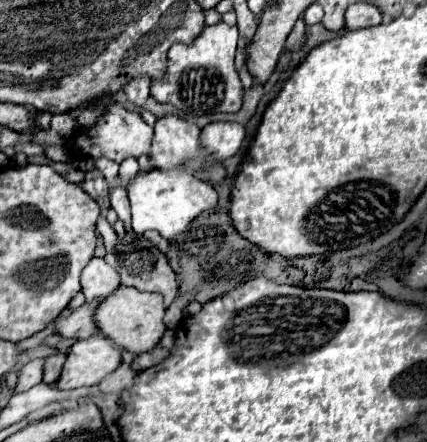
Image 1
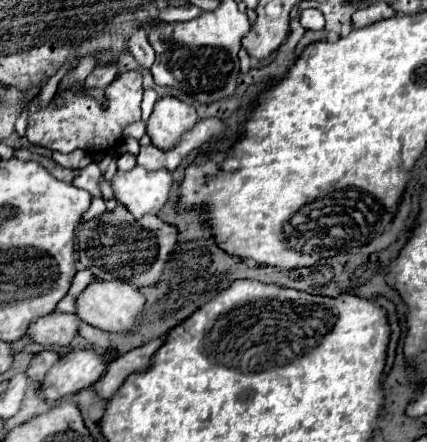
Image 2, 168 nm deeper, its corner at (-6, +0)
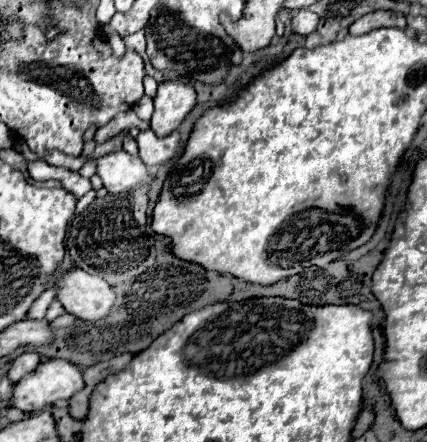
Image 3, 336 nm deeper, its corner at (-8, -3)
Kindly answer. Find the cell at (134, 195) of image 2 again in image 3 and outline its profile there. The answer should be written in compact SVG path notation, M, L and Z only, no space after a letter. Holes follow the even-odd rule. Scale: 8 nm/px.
M114 148L110 154L96 158L96 174L102 180L102 186L112 194L134 192L138 186L152 184L146 164L138 156L130 156L122 148Z

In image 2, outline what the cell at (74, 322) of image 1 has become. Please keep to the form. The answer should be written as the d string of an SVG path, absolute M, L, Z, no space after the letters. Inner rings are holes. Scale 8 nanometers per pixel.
M54 311L42 319L36 319L30 325L28 335L40 345L70 345L70 341L78 335L80 323L82 321L76 313Z

